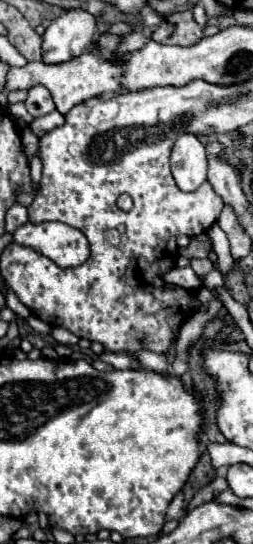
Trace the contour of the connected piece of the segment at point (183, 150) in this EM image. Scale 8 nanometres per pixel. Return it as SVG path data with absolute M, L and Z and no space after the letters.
M183 134L175 140L171 172L183 192L193 192L207 180L207 152L197 136Z

